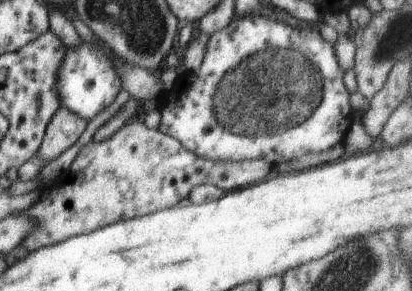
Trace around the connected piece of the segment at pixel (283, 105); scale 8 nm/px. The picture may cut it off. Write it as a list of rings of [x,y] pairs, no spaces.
[[[246,17],[232,20],[227,27],[209,37],[209,45],[205,51],[202,64],[194,72],[183,72],[178,76],[177,83],[168,92],[163,91],[157,98],[159,102],[160,121],[157,128],[161,133],[174,137],[185,149],[190,149],[197,157],[213,161],[251,161],[266,160],[267,163],[281,163],[301,157],[305,153],[323,153],[333,149],[337,143],[342,143],[347,131],[356,121],[350,104],[350,93],[343,84],[343,69],[335,55],[333,45],[324,40],[316,31],[310,29],[293,29],[283,21],[269,17]]]

